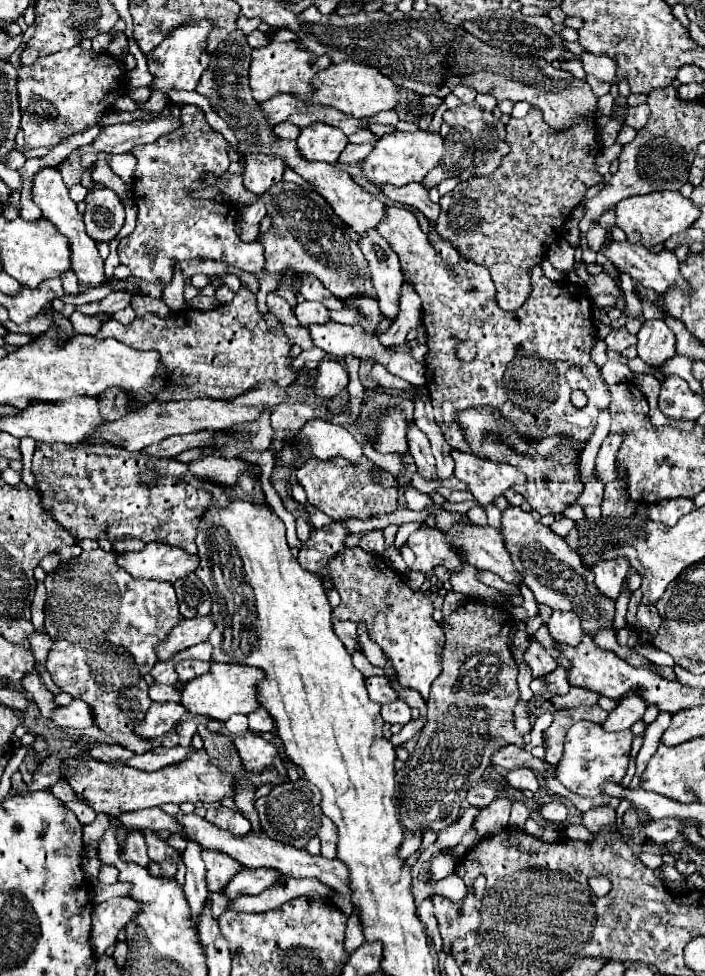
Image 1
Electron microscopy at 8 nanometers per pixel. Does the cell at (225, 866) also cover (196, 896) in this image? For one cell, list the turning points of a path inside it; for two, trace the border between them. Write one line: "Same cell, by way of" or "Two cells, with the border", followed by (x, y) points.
Two cells, with the border (203, 850), (203, 852), (201, 853), (201, 857), (202, 860), (205, 862), (206, 888), (209, 890), (210, 894)

